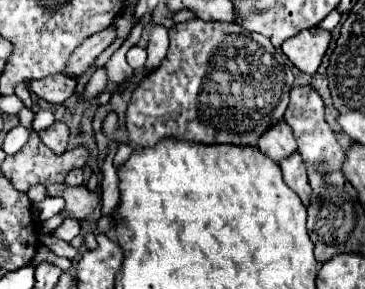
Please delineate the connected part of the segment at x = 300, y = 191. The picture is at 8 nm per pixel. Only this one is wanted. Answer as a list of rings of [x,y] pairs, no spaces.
[[[295,152],[295,156],[289,156],[287,160],[283,160],[281,172],[283,172],[283,180],[295,190],[295,194],[301,198],[301,202],[305,206],[311,204],[311,186],[307,182],[307,172],[303,168],[303,160],[299,156],[299,152]]]

